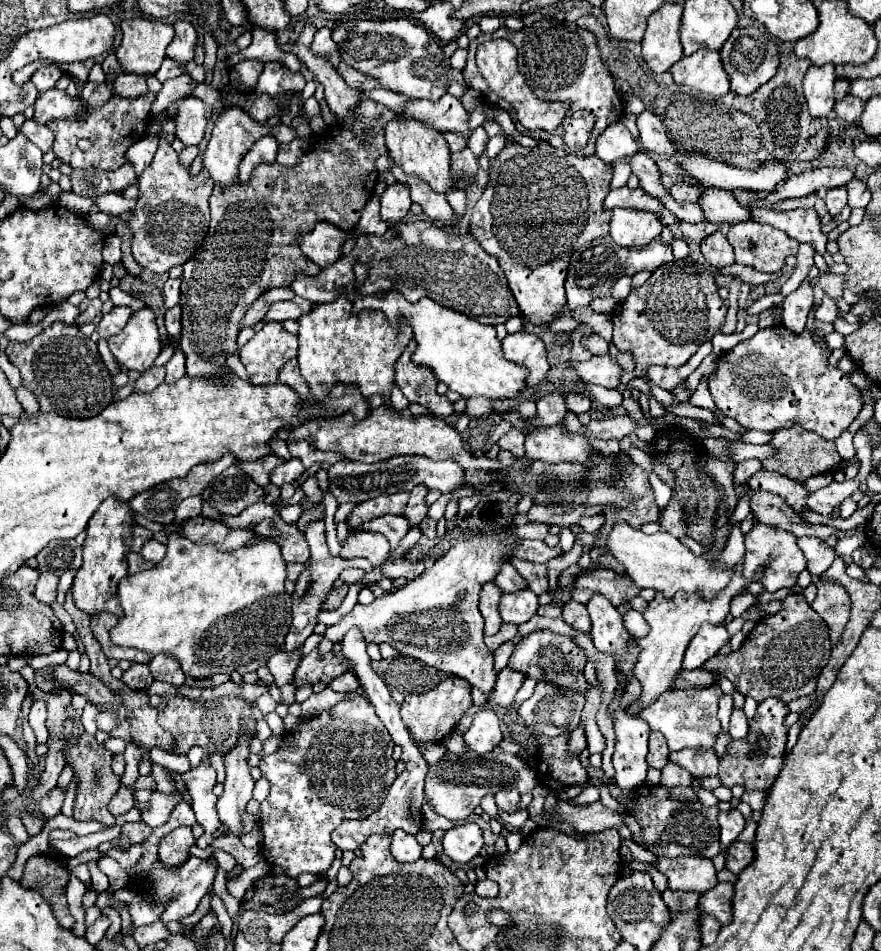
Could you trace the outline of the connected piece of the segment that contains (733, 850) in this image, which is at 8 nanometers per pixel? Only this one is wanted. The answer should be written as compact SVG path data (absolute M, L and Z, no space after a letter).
M733 842L727 850L727 864L725 868L731 870L733 874L743 872L743 868L747 868L753 860L753 844L745 844L745 842Z

